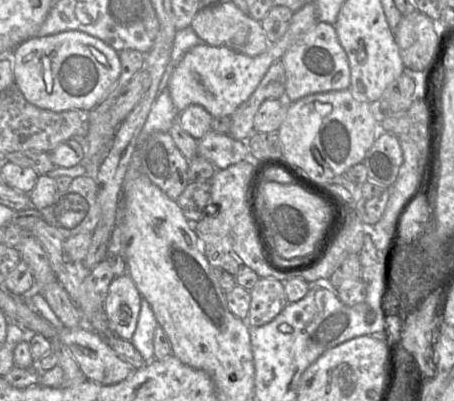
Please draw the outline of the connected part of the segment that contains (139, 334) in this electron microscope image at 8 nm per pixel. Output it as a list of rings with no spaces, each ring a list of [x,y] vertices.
[[[141,296],[138,322],[130,342],[139,351],[145,362],[155,359],[153,335],[158,325],[148,301]]]

